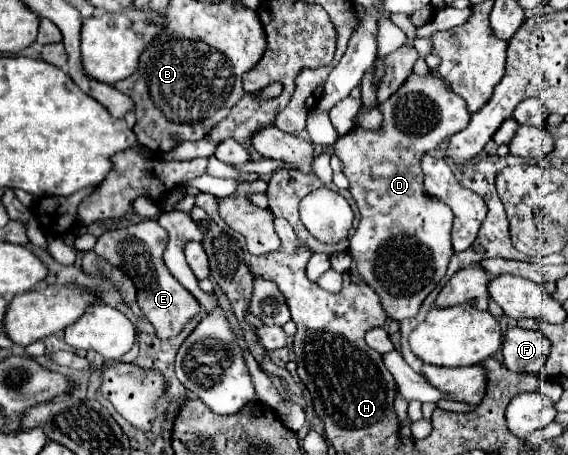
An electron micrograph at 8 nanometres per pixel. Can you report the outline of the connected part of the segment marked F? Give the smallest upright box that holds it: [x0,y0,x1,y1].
[501,326,551,374]

